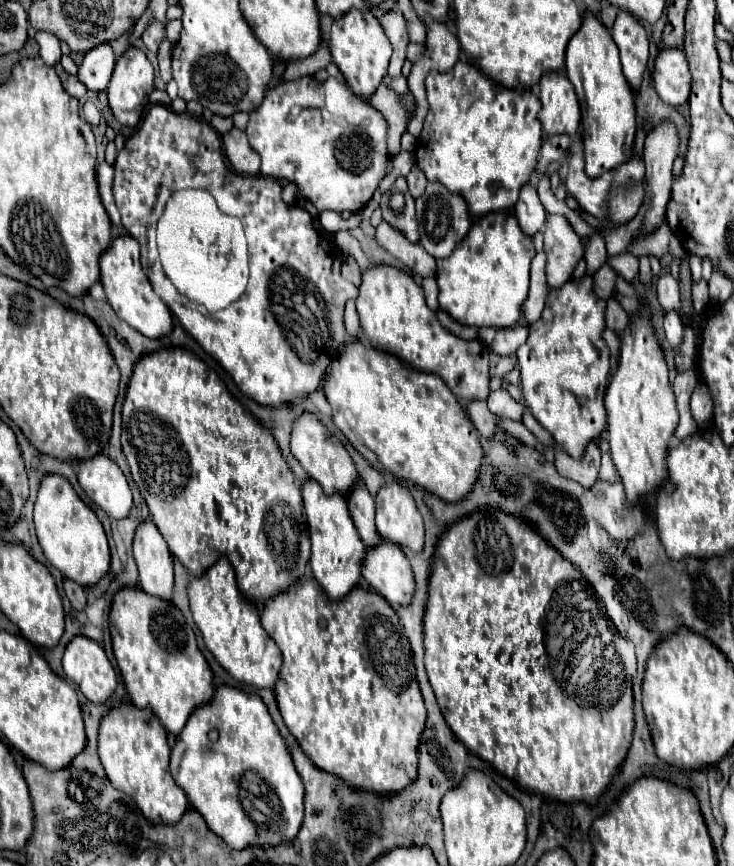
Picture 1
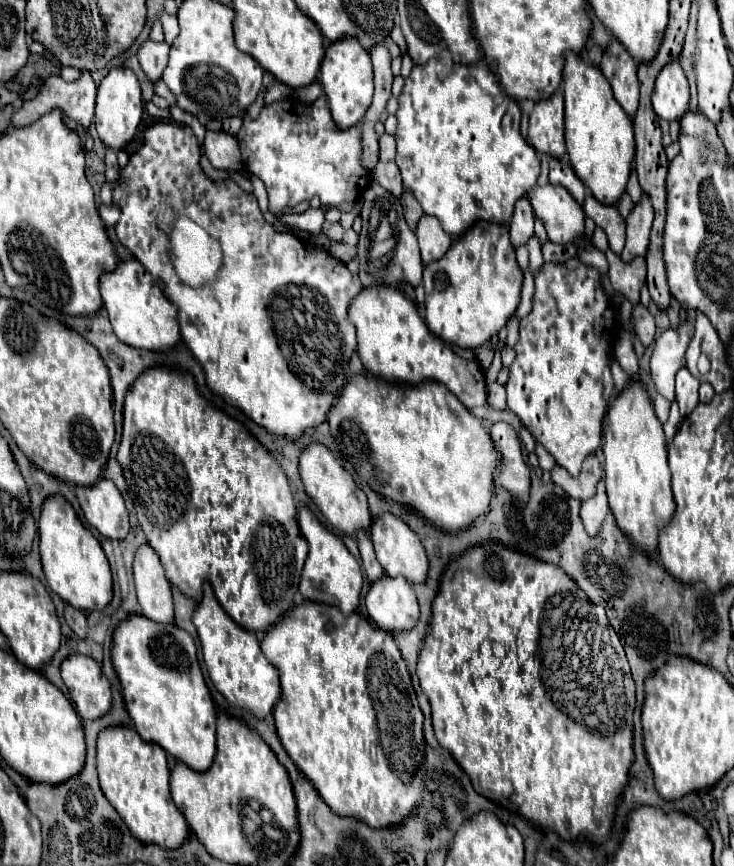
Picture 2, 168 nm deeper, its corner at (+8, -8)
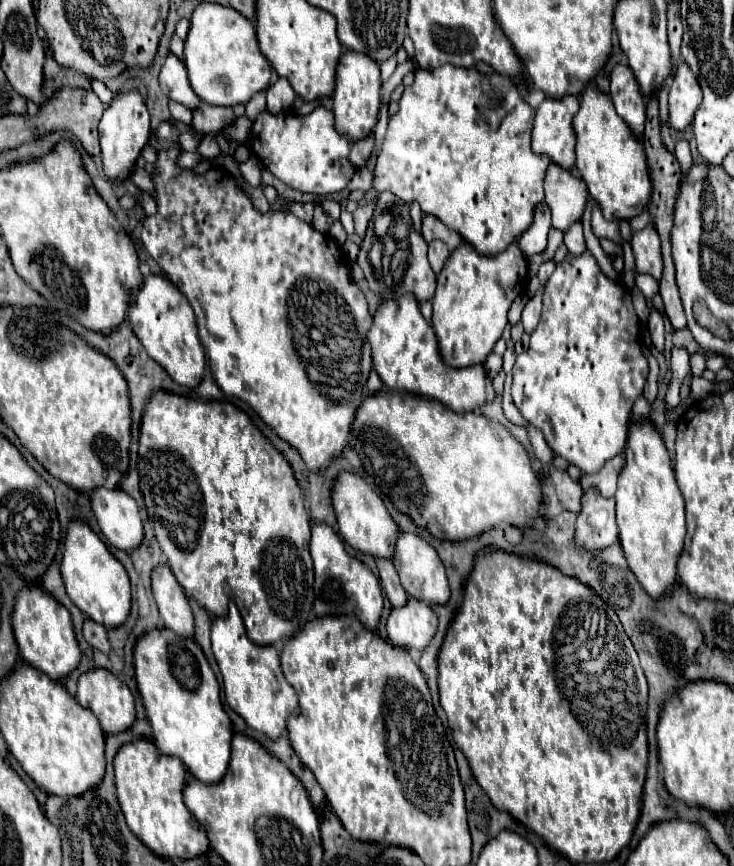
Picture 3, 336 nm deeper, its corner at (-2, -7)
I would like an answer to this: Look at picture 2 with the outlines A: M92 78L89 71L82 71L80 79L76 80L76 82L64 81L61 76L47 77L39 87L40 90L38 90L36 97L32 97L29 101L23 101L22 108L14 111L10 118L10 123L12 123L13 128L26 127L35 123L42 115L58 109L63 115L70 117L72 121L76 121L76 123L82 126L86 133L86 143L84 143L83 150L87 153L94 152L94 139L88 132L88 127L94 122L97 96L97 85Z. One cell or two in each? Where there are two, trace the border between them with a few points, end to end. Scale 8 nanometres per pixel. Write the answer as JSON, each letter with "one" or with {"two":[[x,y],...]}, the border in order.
{"A":"one"}

